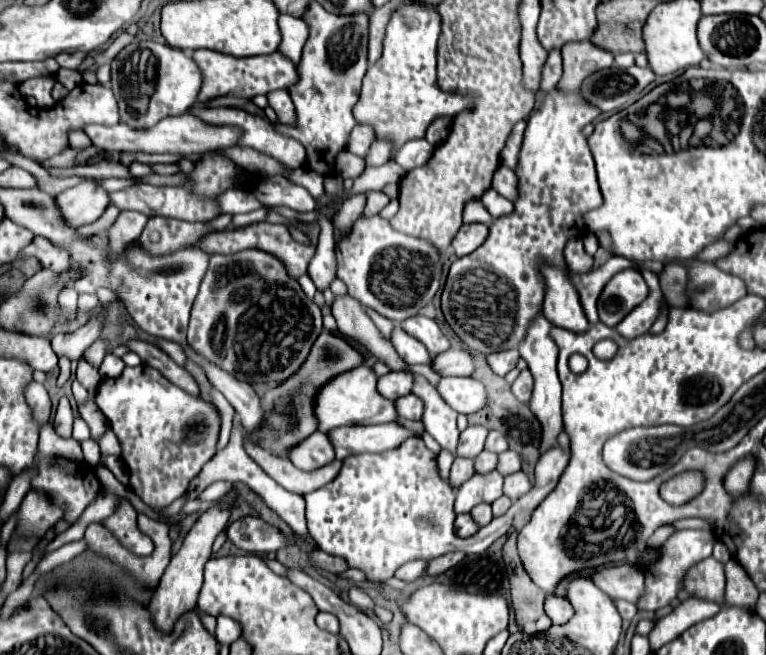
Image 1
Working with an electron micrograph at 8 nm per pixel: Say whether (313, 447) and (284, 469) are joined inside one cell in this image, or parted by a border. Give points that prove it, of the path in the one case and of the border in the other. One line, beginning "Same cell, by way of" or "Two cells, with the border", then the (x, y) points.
Two cells, with the border (288, 456), (296, 468), (305, 471), (314, 471), (322, 468), (322, 466), (330, 464), (336, 458)

